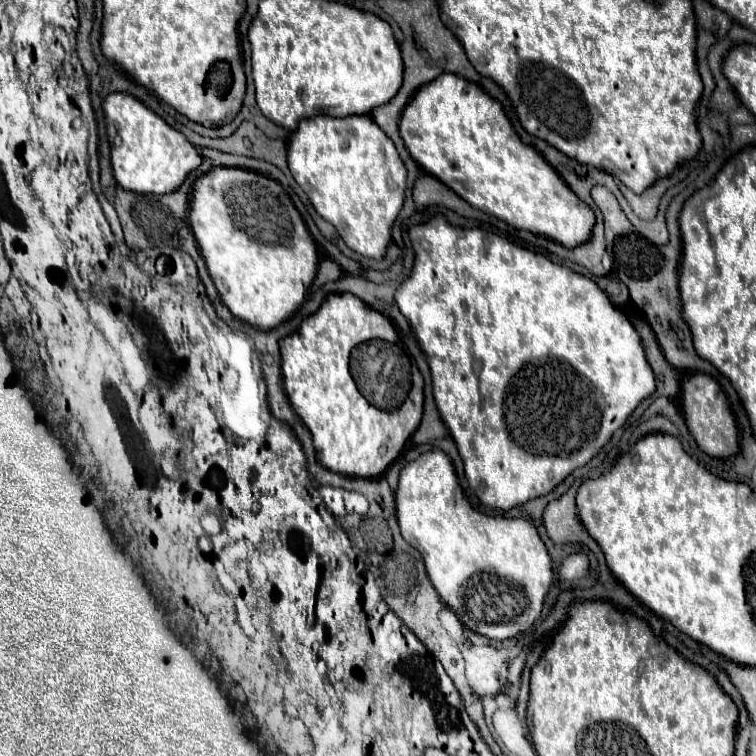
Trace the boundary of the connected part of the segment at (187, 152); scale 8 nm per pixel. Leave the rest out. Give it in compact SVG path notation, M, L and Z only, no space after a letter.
M114 92L104 100L104 112L108 128L116 130L120 136L120 146L112 146L112 168L122 188L132 192L168 194L184 182L188 172L202 164L200 150L138 98Z

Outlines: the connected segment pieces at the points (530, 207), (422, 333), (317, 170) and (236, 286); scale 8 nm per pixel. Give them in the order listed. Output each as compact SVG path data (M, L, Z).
M442 74L436 80L424 84L402 112L400 136L408 152L424 172L442 180L474 208L502 218L514 228L544 234L566 248L576 248L578 244L584 244L588 236L592 236L592 228L596 222L594 210L572 190L568 190L568 184L560 180L558 172L544 160L544 156L540 156L536 148L520 140L512 122L504 114L502 104L486 94L476 82L470 82L456 74Z
M436 216L426 224L414 226L410 230L410 240L416 252L416 262L412 274L396 290L396 304L410 322L422 350L426 352L432 372L434 400L444 424L450 428L456 440L458 452L464 460L464 472L470 490L478 496L482 504L498 510L510 510L532 498L552 492L572 470L588 464L600 452L600 448L606 446L612 434L628 420L634 408L656 390L654 372L648 364L640 334L630 324L630 320L610 304L608 296L596 286L594 280L576 274L566 266L554 264L546 256L516 246L492 232L486 232L482 228L452 226L446 218Z
M368 114L302 120L290 138L288 166L316 212L334 224L352 250L374 260L386 256L392 224L404 206L406 168L392 140Z
M212 168L196 180L190 224L214 286L228 310L270 330L304 302L318 268L318 248L286 190L270 176L242 168Z

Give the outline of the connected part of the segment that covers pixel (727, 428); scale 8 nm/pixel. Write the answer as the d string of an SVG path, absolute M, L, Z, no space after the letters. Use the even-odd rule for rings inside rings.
M692 374L682 382L682 406L684 406L684 418L686 424L696 438L698 446L714 456L714 458L734 458L740 452L738 444L738 426L736 418L730 410L728 398L722 390L722 386L708 374Z

